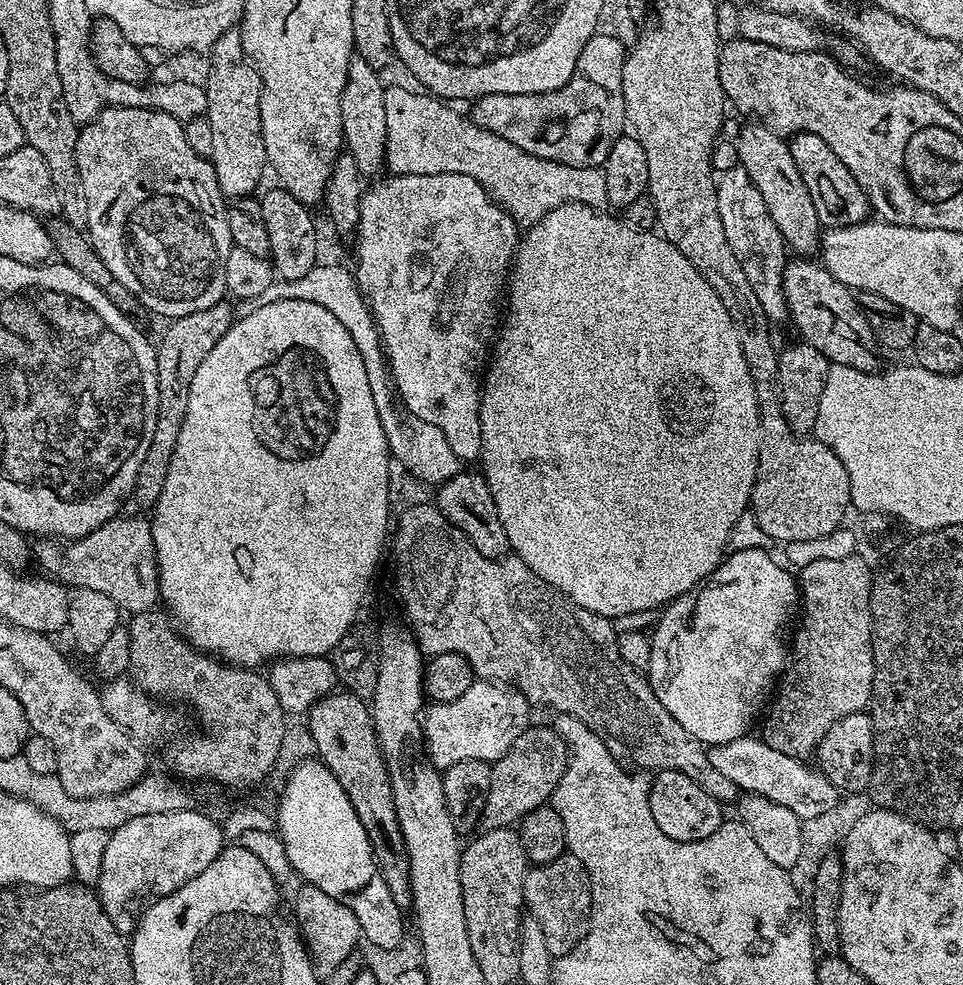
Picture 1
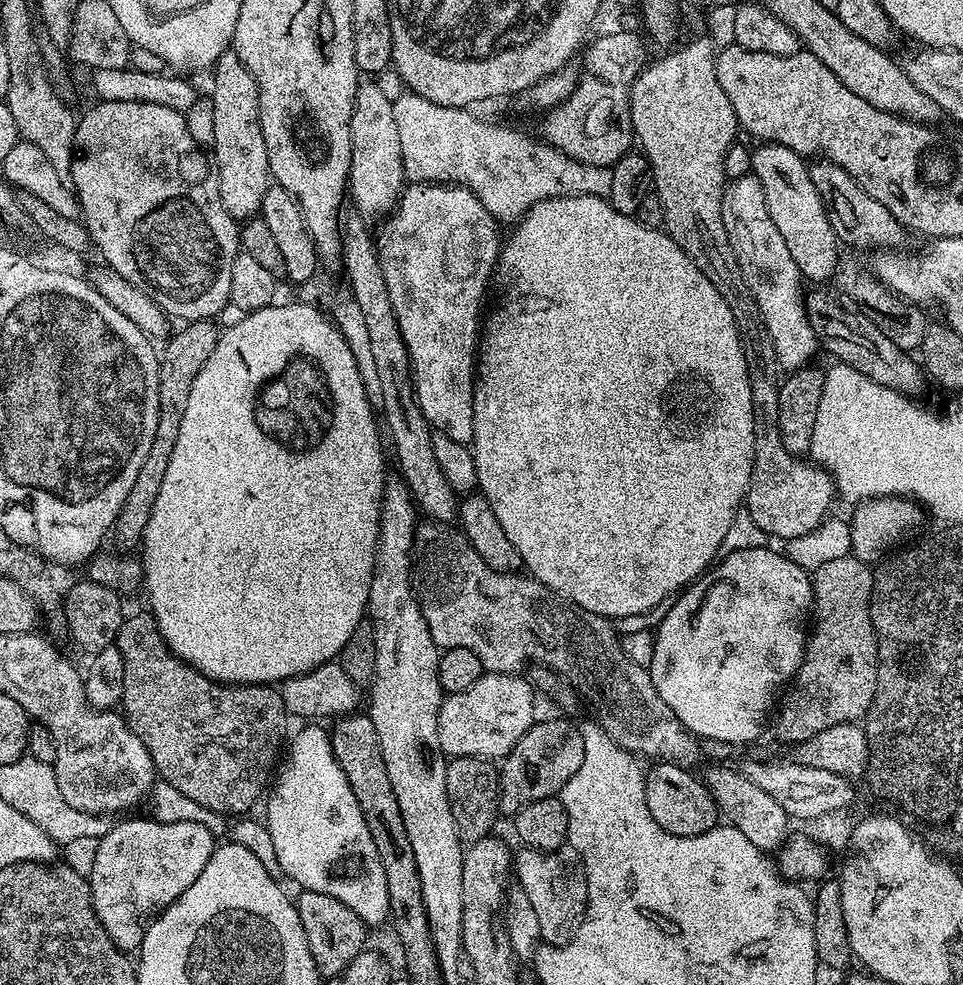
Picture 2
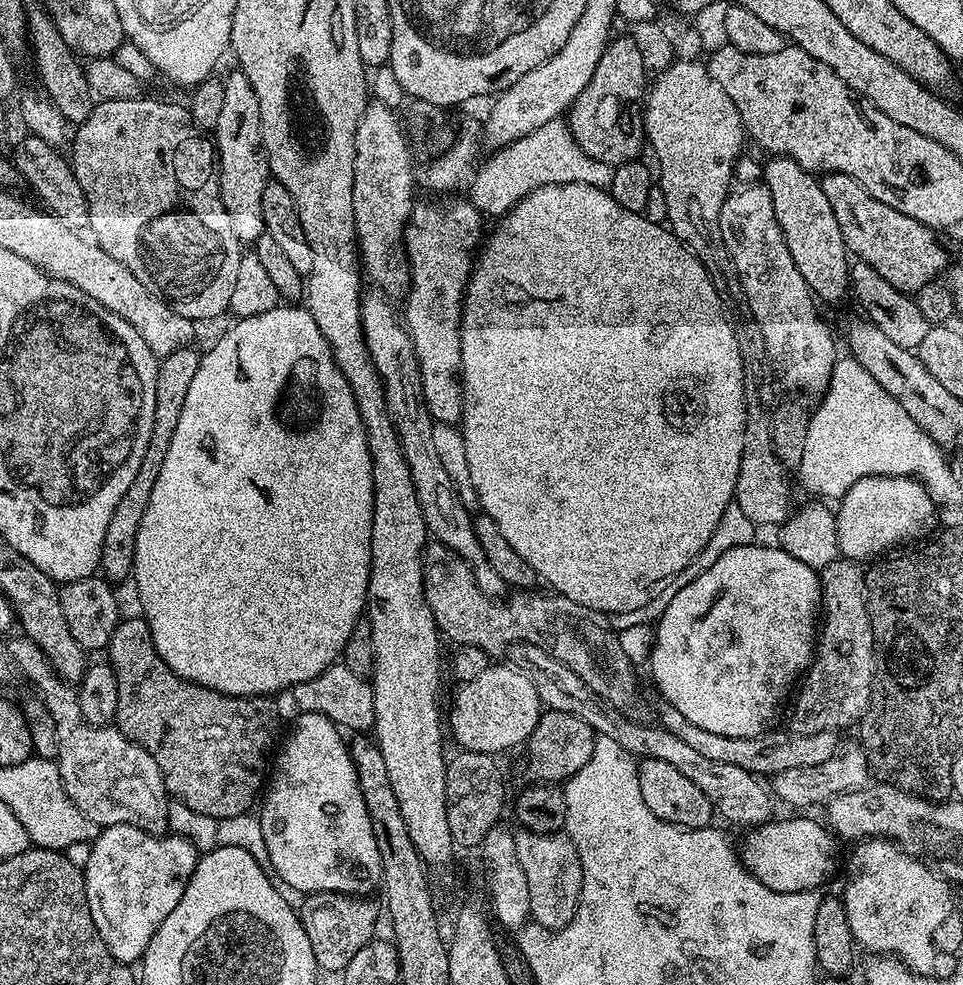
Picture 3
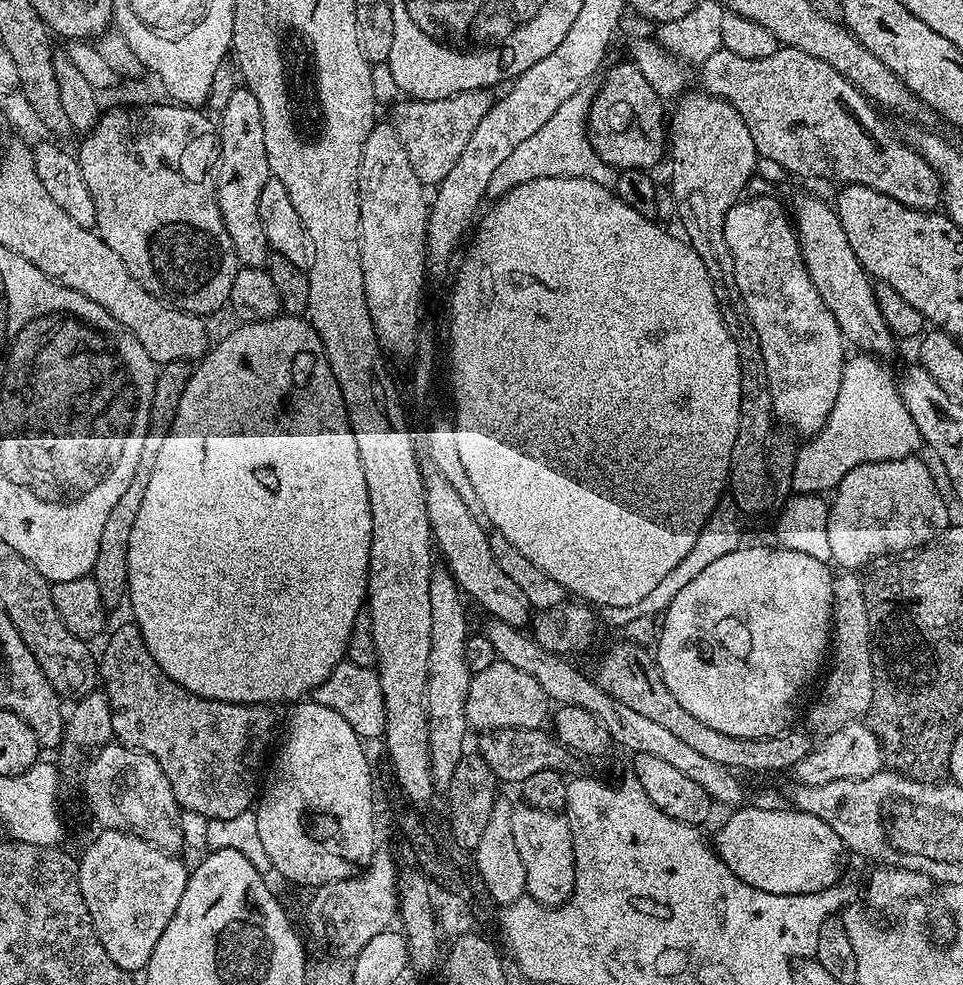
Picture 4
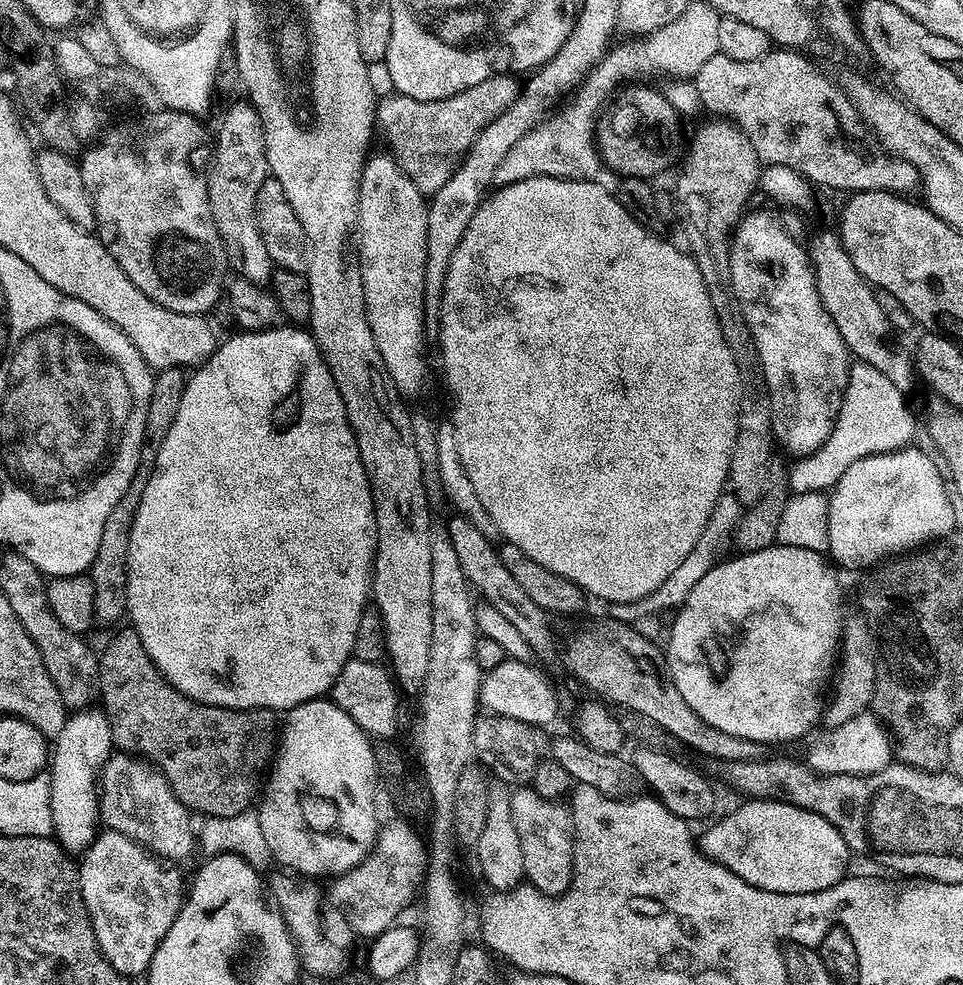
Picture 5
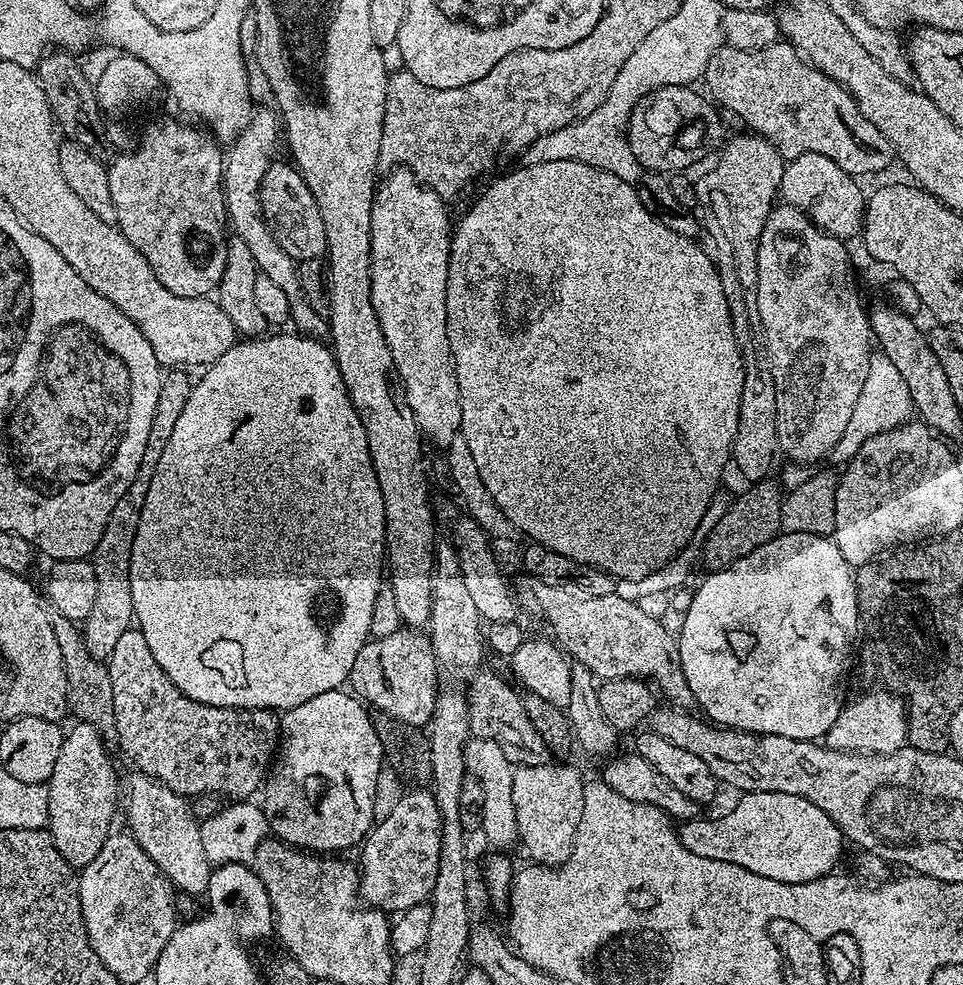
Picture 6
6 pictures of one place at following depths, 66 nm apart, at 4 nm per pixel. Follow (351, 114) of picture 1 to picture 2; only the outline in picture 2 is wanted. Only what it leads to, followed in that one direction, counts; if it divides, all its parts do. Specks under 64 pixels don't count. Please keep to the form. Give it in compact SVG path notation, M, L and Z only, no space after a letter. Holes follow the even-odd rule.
M360 82L353 98L353 112L349 118L352 139L352 165L349 168L347 187L350 200L356 203L355 211L365 218L388 215L406 187L402 166L402 150L398 142L398 126L394 126L392 100L376 84Z

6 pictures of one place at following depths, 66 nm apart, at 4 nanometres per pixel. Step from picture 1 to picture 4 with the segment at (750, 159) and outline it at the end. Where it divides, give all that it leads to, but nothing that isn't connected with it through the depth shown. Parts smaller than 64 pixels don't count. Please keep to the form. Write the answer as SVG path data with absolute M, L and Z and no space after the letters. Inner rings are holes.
M800 196L790 208L790 216L810 282L814 282L814 290L826 302L830 314L834 314L834 322L838 322L845 341L864 354L886 351L894 343L894 337L882 318L882 310L878 310L873 281L858 262L854 250L850 250L850 242L846 242L846 230L842 230L835 207L816 196Z

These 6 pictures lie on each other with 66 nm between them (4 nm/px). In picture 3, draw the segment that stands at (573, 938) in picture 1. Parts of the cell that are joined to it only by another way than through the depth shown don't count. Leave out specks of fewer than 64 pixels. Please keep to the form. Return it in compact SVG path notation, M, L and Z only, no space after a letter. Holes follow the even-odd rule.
M520 830L515 833L518 862L530 885L531 919L558 932L572 921L582 894L582 862L574 842L563 831L534 833Z

